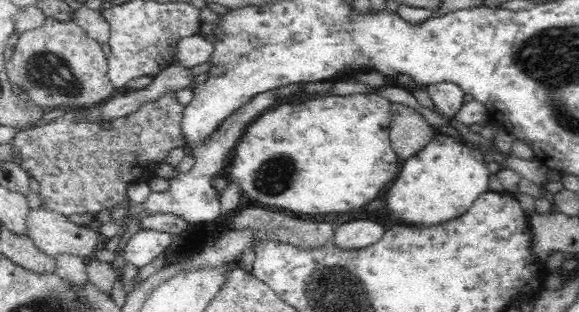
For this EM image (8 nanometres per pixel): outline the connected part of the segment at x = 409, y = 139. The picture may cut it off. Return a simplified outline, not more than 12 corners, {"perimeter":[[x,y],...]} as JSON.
{"perimeter":[[393,103],[390,139],[400,160],[436,132],[416,109]]}

